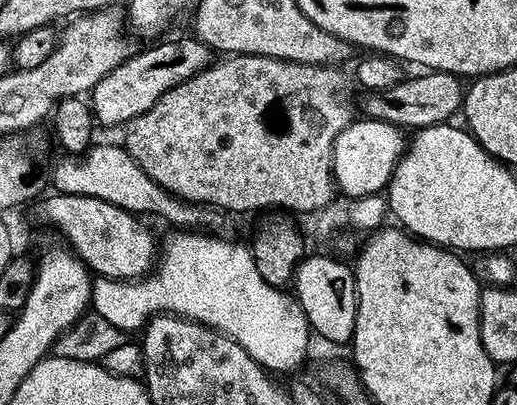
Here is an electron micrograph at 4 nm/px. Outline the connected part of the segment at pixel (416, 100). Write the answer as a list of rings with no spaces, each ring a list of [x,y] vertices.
[[[434,70],[424,71],[423,76],[411,76],[401,78],[395,84],[385,89],[377,89],[375,91],[364,91],[363,108],[361,104],[361,112],[366,119],[380,120],[381,122],[389,122],[394,128],[400,130],[418,130],[428,128],[429,126],[437,126],[438,124],[446,124],[452,119],[451,115],[458,113],[463,107],[463,98],[465,95],[465,84],[460,77],[453,75],[451,72],[436,72]]]

